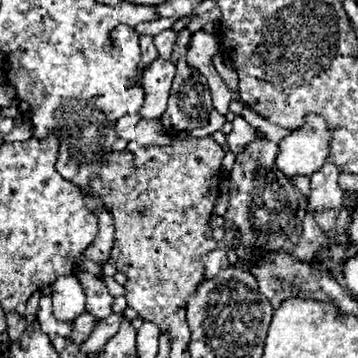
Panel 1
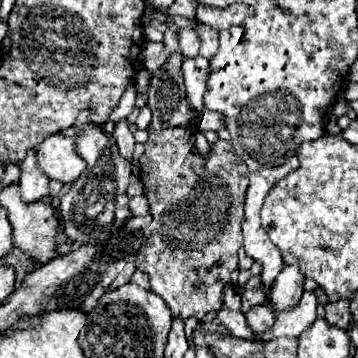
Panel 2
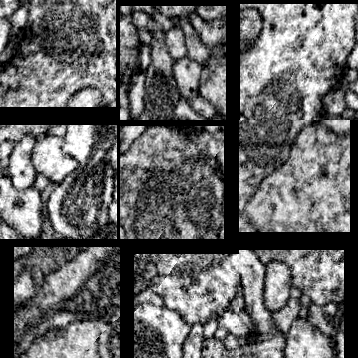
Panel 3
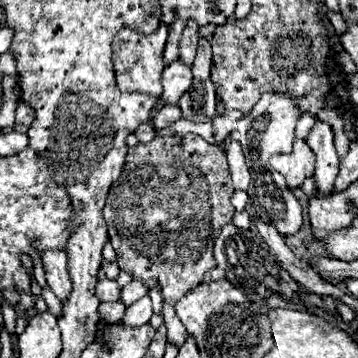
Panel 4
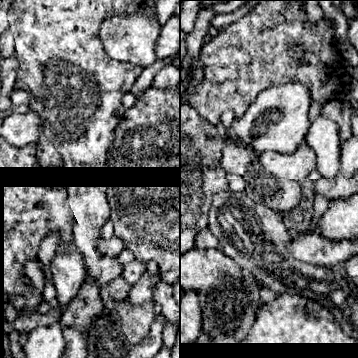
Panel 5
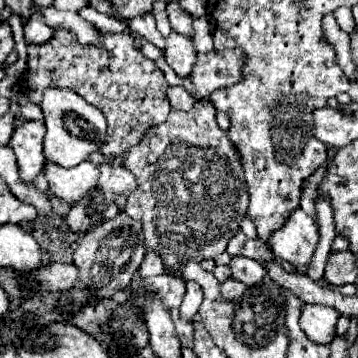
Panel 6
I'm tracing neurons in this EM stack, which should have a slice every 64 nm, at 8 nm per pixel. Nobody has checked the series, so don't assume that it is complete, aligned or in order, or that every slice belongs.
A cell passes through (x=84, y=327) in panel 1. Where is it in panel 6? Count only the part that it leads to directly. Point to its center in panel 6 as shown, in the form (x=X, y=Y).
(x=230, y=290)

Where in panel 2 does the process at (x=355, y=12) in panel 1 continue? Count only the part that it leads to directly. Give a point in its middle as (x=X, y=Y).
(x=5, y=8)

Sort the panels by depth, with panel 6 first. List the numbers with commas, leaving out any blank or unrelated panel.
6, 5, 4, 3, 2, 1

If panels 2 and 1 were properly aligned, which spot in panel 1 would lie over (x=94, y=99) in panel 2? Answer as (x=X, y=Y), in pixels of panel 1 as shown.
(x=267, y=95)

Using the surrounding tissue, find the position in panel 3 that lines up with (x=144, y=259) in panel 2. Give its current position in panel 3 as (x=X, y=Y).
(x=160, y=263)

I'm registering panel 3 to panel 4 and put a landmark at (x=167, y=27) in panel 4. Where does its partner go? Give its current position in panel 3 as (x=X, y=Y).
(x=193, y=18)

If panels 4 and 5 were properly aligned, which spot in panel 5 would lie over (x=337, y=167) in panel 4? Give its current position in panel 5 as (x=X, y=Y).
(x=340, y=163)

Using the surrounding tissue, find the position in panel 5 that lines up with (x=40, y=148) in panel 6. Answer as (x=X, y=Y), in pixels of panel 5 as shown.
(x=314, y=136)

